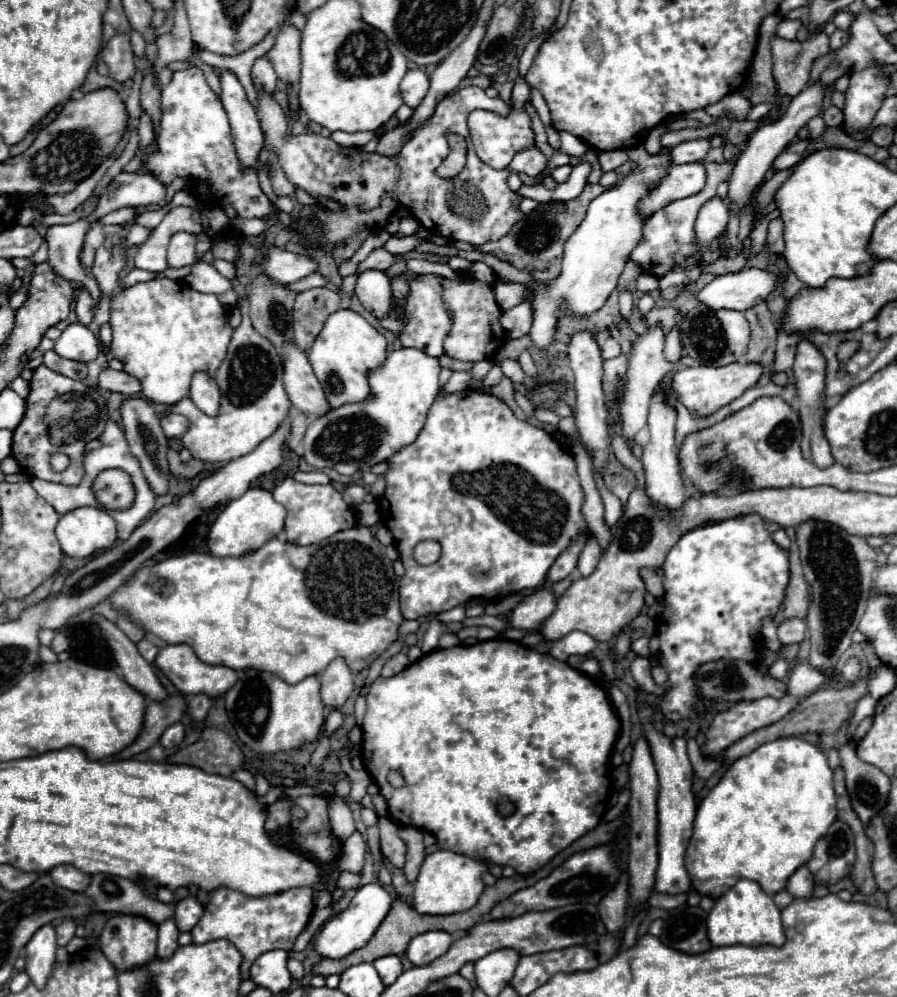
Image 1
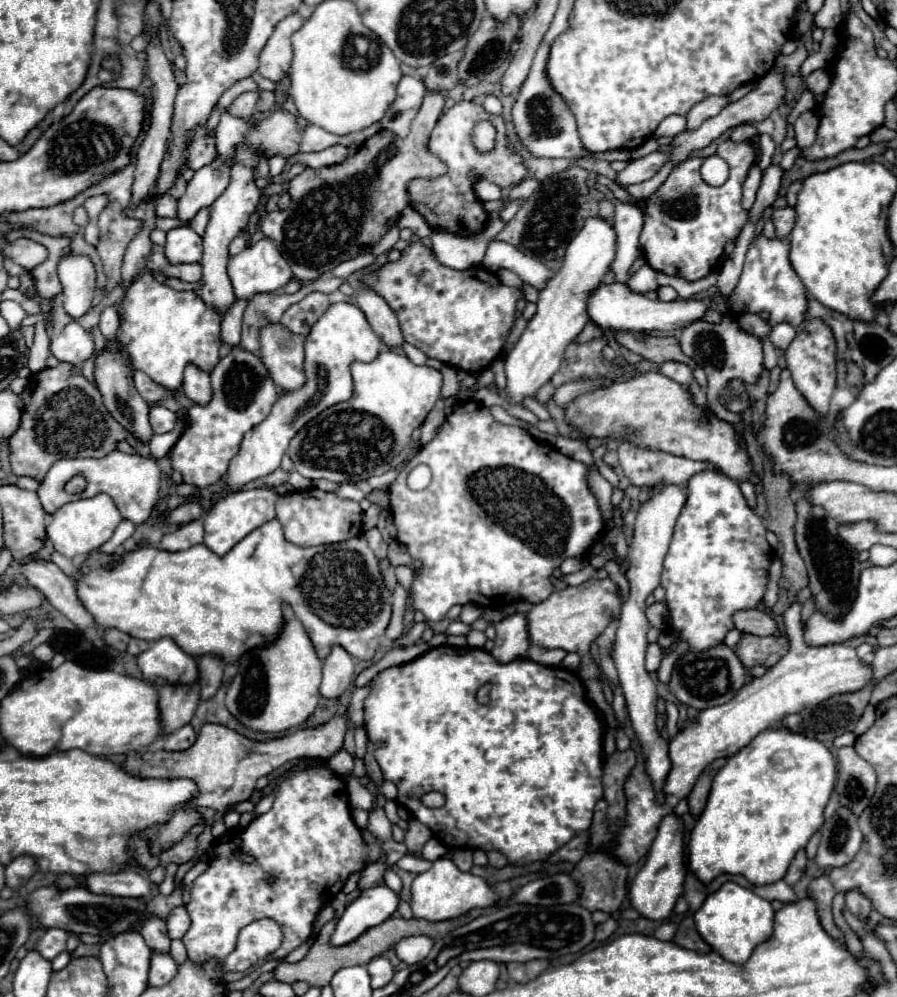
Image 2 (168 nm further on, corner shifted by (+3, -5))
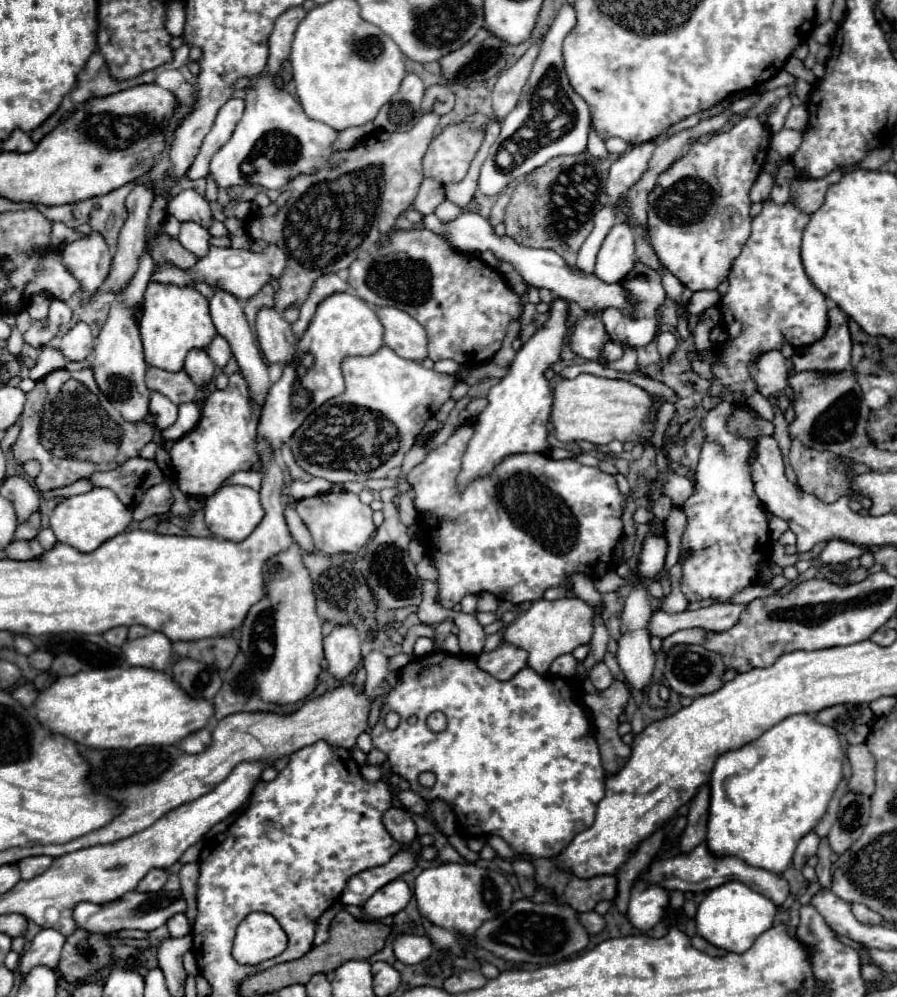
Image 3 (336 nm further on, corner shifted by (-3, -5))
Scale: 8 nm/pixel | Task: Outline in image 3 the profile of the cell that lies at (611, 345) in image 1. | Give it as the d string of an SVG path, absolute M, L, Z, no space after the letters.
M609 340L609 342L605 344L605 348L603 348L603 354L607 356L607 360L609 360L609 362L619 360L619 358L623 356L623 346L621 346L621 344L617 344L617 342L613 342L613 340Z

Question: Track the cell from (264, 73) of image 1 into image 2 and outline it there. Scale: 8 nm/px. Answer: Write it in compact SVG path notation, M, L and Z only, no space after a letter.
M249 90L239 98L235 98L235 102L229 106L229 112L233 112L233 116L239 118L249 118L255 112L257 102L259 102L259 90Z

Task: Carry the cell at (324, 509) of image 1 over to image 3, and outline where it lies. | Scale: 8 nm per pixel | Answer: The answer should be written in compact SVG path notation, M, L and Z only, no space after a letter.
M329 492L313 498L303 498L297 502L297 512L307 524L315 540L315 548L329 556L335 556L341 552L357 554L367 544L367 540L371 540L375 532L375 526L371 520L371 514L373 514L371 506L363 504L359 496L353 492L339 492L339 494Z

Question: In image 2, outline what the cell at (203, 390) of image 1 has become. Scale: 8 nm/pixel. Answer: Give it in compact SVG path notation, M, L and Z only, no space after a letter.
M189 364L185 368L185 378L183 378L183 392L185 396L199 404L199 406L207 406L211 402L211 384L209 384L209 374L199 370L197 366Z

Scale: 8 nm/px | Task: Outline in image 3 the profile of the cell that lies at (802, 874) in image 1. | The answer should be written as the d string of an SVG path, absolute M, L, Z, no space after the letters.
M809 832L801 838L795 854L793 854L793 866L797 870L801 870L805 866L805 862L817 852L817 846L819 846L819 836L815 832Z

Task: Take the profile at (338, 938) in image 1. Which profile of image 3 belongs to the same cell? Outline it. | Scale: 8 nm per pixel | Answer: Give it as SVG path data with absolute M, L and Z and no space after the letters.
M397 878L391 884L383 886L379 892L375 892L365 902L363 910L369 920L381 920L401 912L409 904L409 900L411 900L411 890L407 892L407 882L403 878Z

